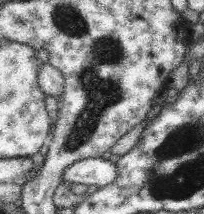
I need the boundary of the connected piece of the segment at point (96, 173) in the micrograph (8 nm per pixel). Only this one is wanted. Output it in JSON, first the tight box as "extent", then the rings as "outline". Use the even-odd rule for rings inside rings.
{"extent":[60,157,116,189],"outline":[[[100,157],[73,162],[67,169],[63,169],[60,182],[63,184],[83,184],[97,189],[113,183],[116,178],[114,159],[102,160]]]}

